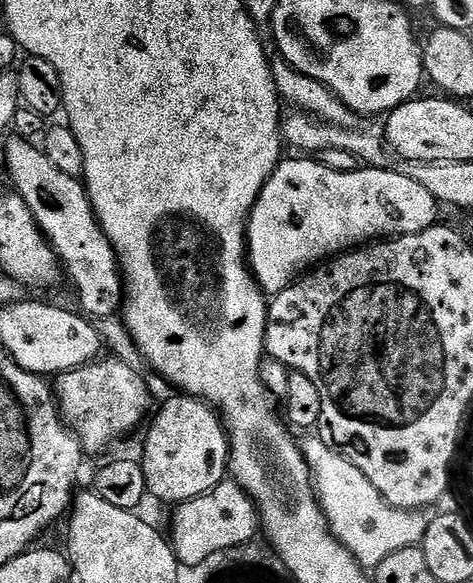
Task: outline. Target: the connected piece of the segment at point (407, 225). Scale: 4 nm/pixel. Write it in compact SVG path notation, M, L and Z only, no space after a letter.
M315 158L295 159L299 160L284 159L267 179L247 219L247 263L264 293L284 292L316 262L334 258L376 238L408 236L436 227L441 205L418 182L386 168L363 166L357 172L338 172L329 170Z

